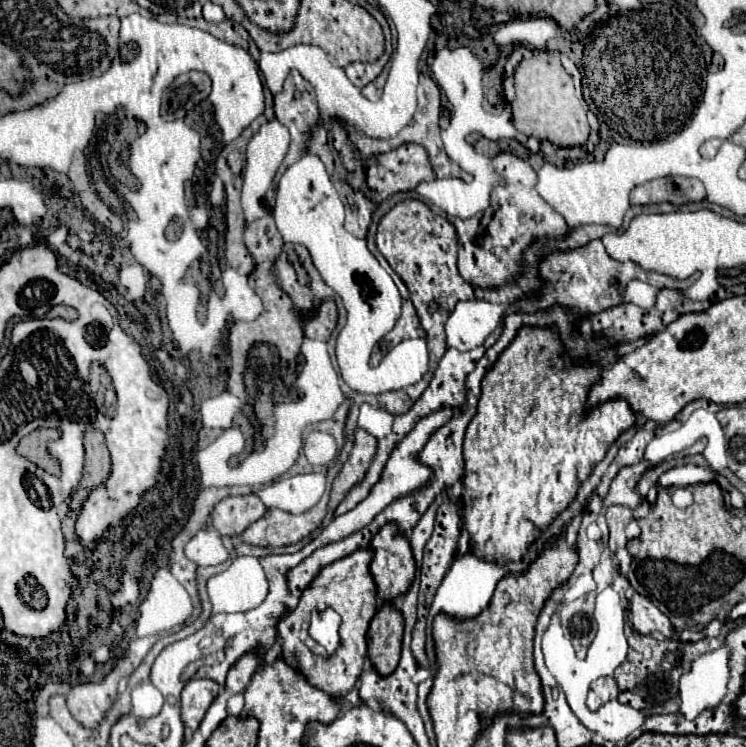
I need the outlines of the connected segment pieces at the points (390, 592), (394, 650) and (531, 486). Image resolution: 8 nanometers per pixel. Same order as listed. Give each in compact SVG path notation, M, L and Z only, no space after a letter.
M386 524L370 542L374 552L370 562L370 574L376 582L378 598L392 602L406 594L414 580L414 556L408 538L396 524Z
M384 604L368 628L368 658L380 676L390 676L400 660L404 618L392 604Z
M522 328L482 382L478 412L464 438L466 474L462 492L462 526L470 534L472 554L482 560L498 564L520 562L528 546L538 538L538 530L544 532L570 506L580 484L604 460L614 440L634 426L636 416L622 400L604 402L584 416L584 404L590 386L600 378L600 366L566 366L568 362L560 352L562 344L554 330Z

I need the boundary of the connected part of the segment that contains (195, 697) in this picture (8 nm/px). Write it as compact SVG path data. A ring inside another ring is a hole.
M190 680L184 690L182 690L182 700L180 700L180 718L186 728L196 730L218 696L220 686L214 680Z

